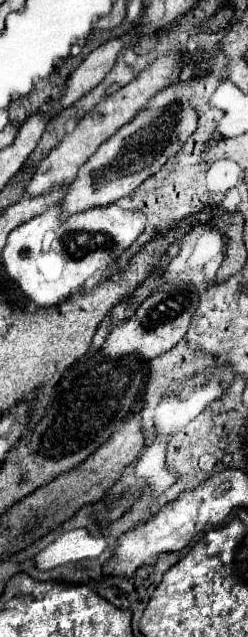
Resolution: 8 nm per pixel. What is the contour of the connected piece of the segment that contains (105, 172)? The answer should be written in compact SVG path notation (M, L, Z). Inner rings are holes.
M169 105L169 109L137 115L131 123L123 125L113 137L109 137L95 155L79 169L77 177L69 183L65 197L61 199L61 219L83 209L103 207L115 203L121 197L133 193L147 177L157 173L169 157L173 157L187 137L197 127L197 115L189 105Z

